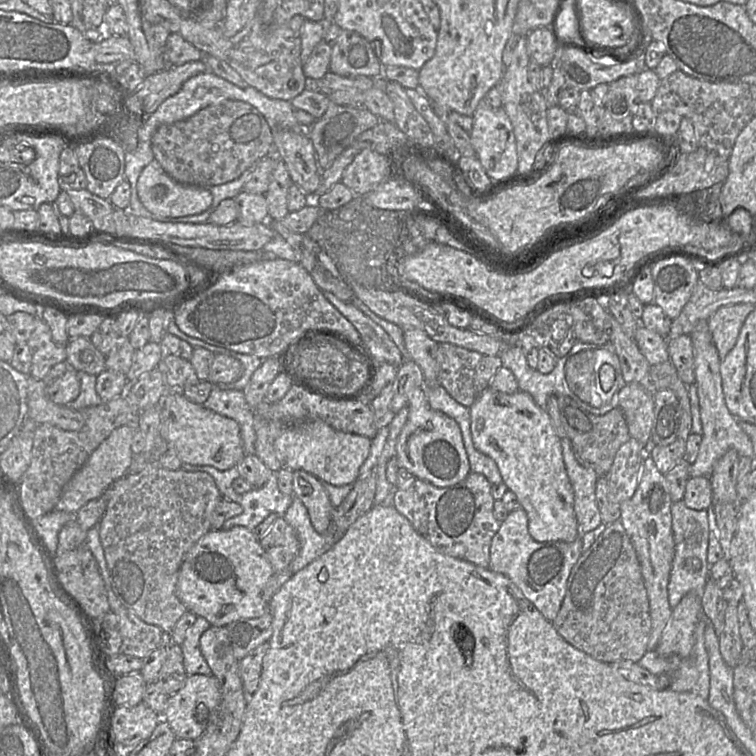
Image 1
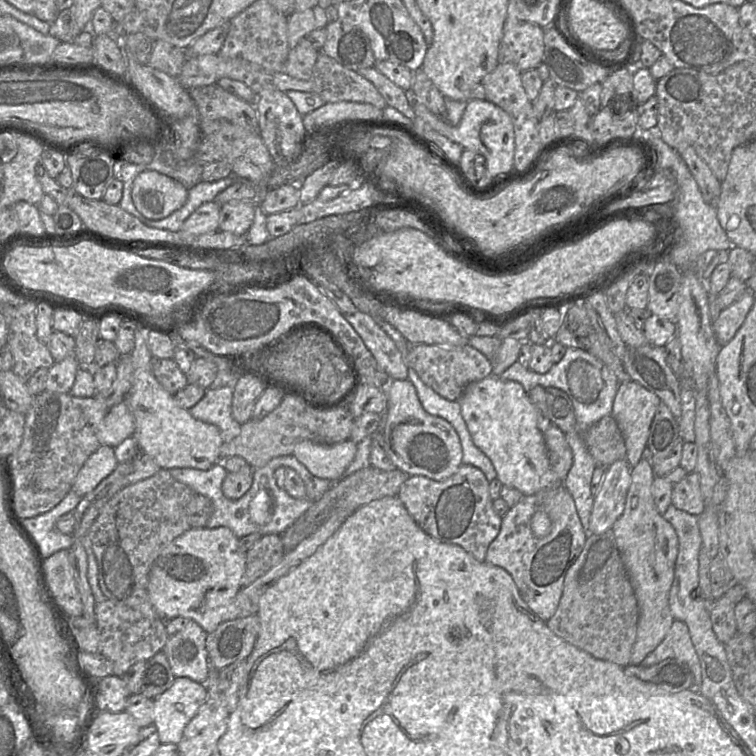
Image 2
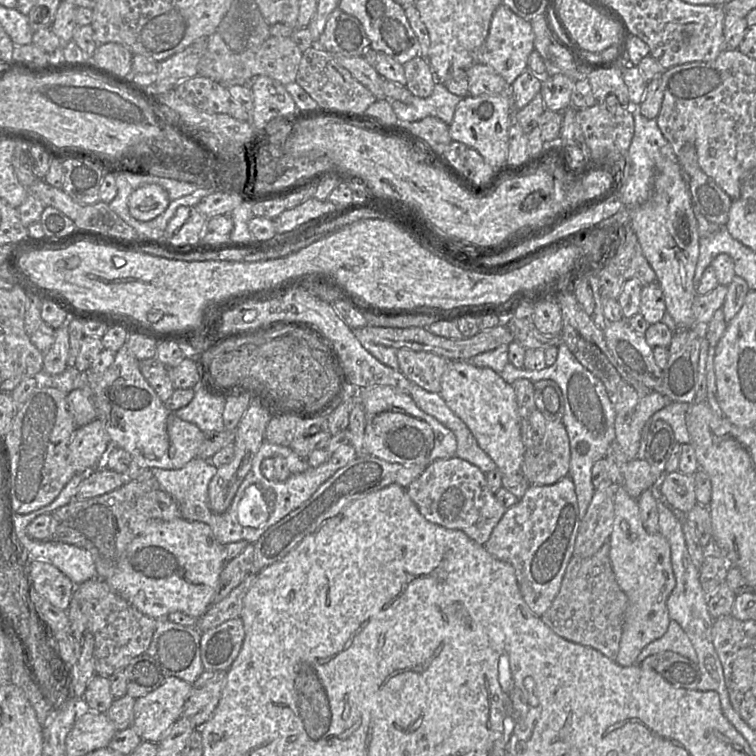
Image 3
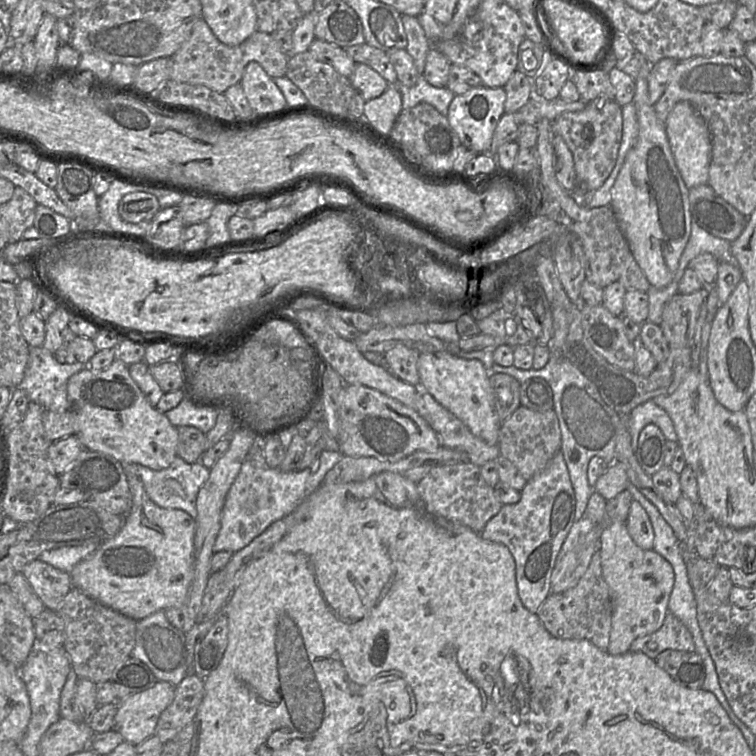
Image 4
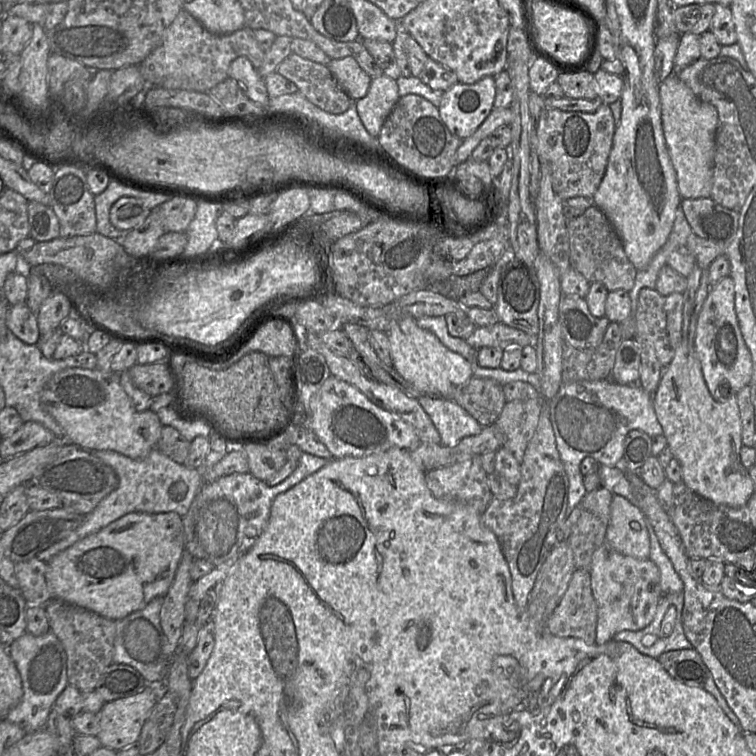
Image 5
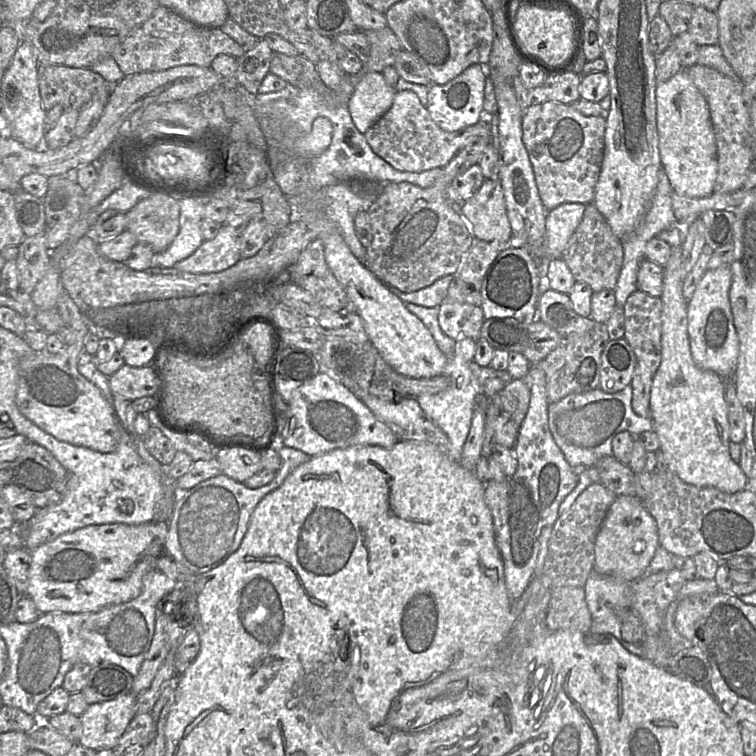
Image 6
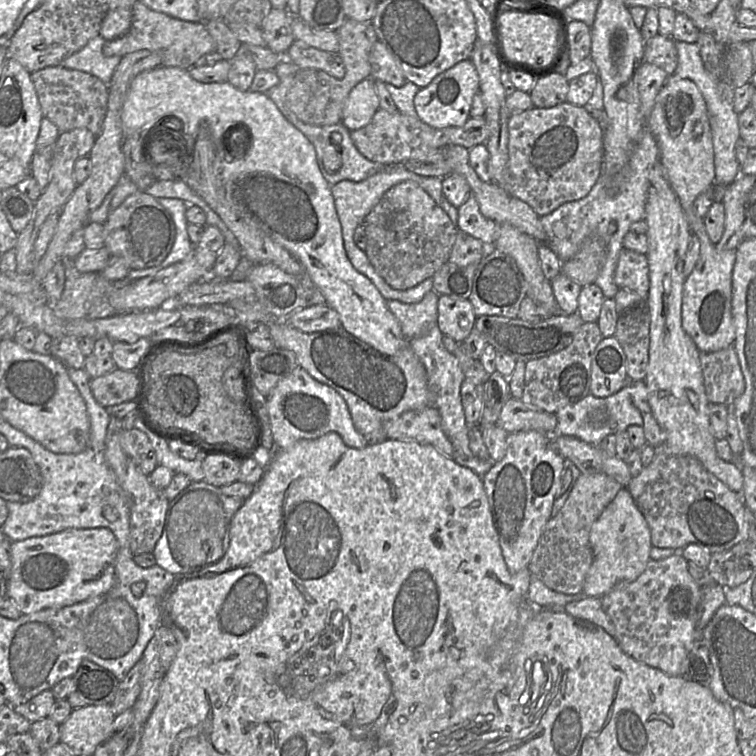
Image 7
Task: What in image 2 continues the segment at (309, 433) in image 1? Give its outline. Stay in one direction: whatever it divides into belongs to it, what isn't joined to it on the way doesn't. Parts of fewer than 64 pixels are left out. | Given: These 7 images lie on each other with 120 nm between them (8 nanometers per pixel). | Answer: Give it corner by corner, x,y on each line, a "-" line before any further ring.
350,439
334,444
303,440
294,446
292,455
314,476
336,482
345,475
356,450

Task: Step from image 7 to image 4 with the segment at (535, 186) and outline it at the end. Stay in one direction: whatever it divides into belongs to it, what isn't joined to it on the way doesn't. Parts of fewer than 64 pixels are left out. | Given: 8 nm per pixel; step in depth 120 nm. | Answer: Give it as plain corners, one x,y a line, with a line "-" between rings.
591,101
578,112
565,112
551,121
555,135
562,137
570,150
576,174
576,189
593,193
612,172
623,132
622,107
615,101

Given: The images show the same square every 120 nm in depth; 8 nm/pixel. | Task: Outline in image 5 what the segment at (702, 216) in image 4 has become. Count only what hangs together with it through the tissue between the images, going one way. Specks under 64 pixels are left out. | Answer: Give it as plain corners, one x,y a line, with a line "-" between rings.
711,197
684,199
681,208
693,233
704,239
727,244
737,232
739,212
721,206

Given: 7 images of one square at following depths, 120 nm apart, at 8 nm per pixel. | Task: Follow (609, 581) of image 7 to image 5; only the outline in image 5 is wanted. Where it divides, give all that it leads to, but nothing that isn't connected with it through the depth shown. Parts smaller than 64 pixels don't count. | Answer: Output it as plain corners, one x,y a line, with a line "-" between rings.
613,494
610,503
610,520
605,545
626,556
647,559
650,554
650,536
646,517
631,501

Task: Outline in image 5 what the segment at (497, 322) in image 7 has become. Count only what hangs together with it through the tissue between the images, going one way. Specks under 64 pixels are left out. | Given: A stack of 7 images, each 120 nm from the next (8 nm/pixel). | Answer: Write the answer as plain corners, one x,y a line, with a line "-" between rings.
499,321
496,324
476,327
466,338
467,344
476,350
482,347
495,347
502,350
508,348
523,348
533,344
533,338
525,332

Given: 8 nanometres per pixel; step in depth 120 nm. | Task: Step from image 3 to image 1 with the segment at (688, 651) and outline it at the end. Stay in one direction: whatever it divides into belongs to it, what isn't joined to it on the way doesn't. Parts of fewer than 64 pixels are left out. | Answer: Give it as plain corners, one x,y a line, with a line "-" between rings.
655,650
647,651
645,655
638,661
638,664
654,675
667,675
671,680
670,690
675,692
690,692
700,696
703,699
708,699
710,688
710,674
708,666
708,654
703,652
703,657
693,657
693,652
690,657
682,658
679,656
662,657

